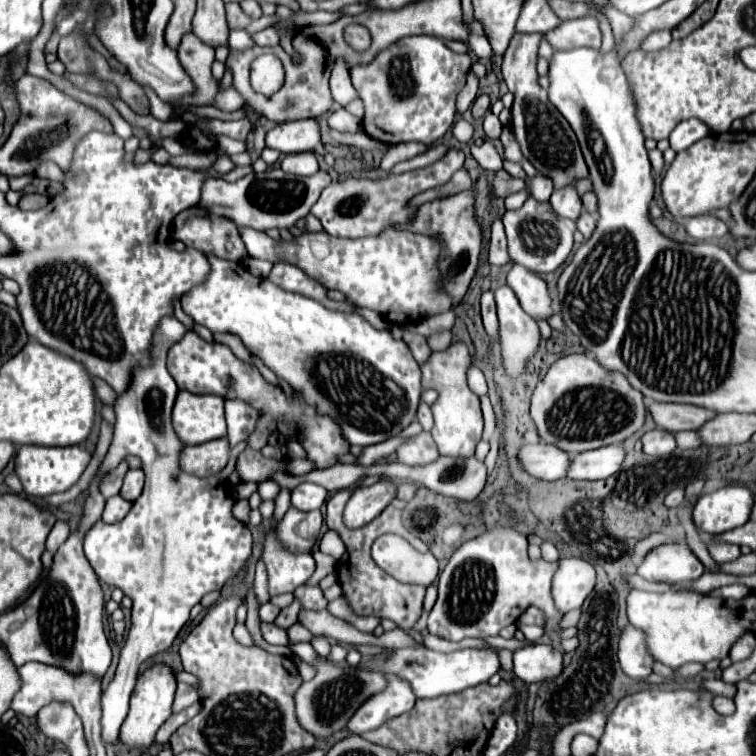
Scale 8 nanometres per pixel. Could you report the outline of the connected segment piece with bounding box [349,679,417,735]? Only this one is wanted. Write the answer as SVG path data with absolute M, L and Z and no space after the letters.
M389 679L389 687L385 687L381 695L373 695L373 699L367 699L353 713L353 719L349 719L349 731L361 735L365 731L377 729L387 719L413 709L415 699L417 697L405 679Z

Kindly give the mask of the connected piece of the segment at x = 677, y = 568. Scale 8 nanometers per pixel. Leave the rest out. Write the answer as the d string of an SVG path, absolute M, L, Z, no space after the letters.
M667 543L651 549L639 565L637 573L647 581L675 583L701 577L705 567L685 543Z

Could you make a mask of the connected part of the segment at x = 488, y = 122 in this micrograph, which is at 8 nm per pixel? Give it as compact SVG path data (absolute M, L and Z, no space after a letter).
M487 111L485 121L483 121L483 129L485 129L487 139L495 141L495 139L499 139L499 135L501 135L501 131L503 131L503 125L501 125L501 121L499 121L491 111Z

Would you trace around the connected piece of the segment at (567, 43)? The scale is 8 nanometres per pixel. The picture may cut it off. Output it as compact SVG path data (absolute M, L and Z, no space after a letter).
M581 17L573 21L563 21L557 29L547 31L545 39L555 51L567 51L575 47L601 47L601 29L595 17Z

